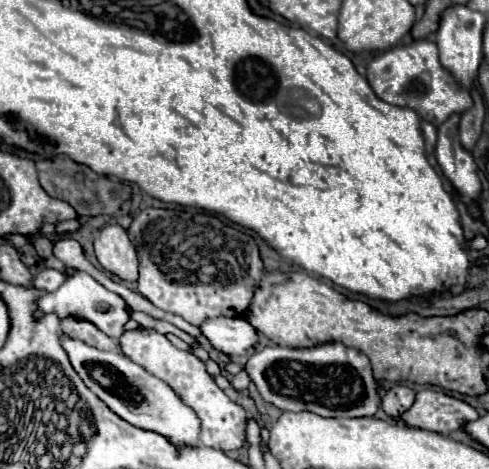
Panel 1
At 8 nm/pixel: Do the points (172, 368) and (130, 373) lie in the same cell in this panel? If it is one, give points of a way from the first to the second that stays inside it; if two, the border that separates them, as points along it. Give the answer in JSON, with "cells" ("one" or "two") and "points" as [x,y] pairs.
{"cells":"two","points":[[122,354],[132,360],[132,362],[139,364],[146,372],[166,382],[180,397],[180,400],[194,410],[201,422],[200,443]]}

